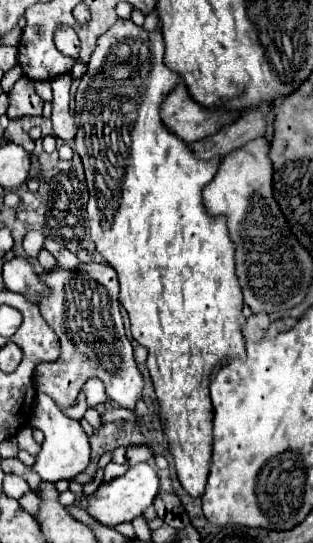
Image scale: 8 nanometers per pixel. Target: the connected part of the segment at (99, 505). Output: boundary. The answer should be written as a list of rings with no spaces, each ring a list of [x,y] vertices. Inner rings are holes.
[[[141,462],[133,468],[129,468],[123,476],[113,478],[107,484],[101,484],[97,488],[97,492],[87,500],[87,510],[89,514],[103,526],[117,526],[123,522],[131,522],[133,518],[141,516],[145,512],[145,508],[149,508],[153,504],[153,498],[159,492],[159,478],[155,474],[155,468],[149,466],[147,462]]]

